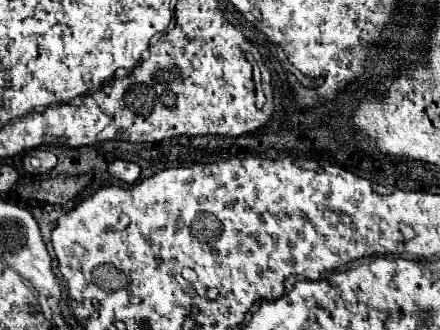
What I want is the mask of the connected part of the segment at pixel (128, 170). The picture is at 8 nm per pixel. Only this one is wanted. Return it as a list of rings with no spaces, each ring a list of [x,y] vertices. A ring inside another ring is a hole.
[[[115,160],[115,162],[109,164],[109,174],[115,176],[117,180],[133,184],[133,182],[137,182],[141,168],[139,168],[139,164],[133,164],[133,162],[127,162],[127,160]]]

